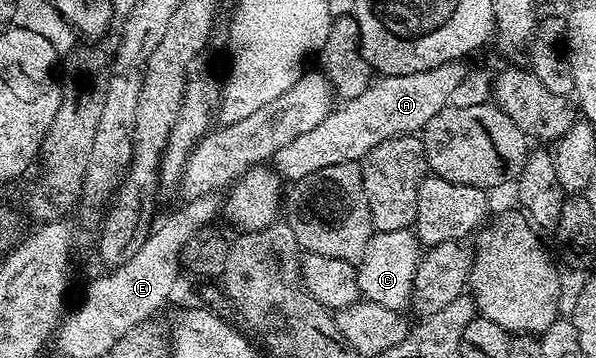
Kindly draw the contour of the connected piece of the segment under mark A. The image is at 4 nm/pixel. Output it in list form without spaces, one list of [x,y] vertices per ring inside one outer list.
[[[449,61],[430,71],[412,75],[382,76],[366,86],[354,98],[348,98],[343,107],[334,108],[317,127],[302,133],[275,153],[274,170],[287,181],[306,178],[313,171],[334,166],[342,161],[362,160],[377,144],[399,135],[416,134],[450,104],[453,91],[469,74],[460,61]]]

